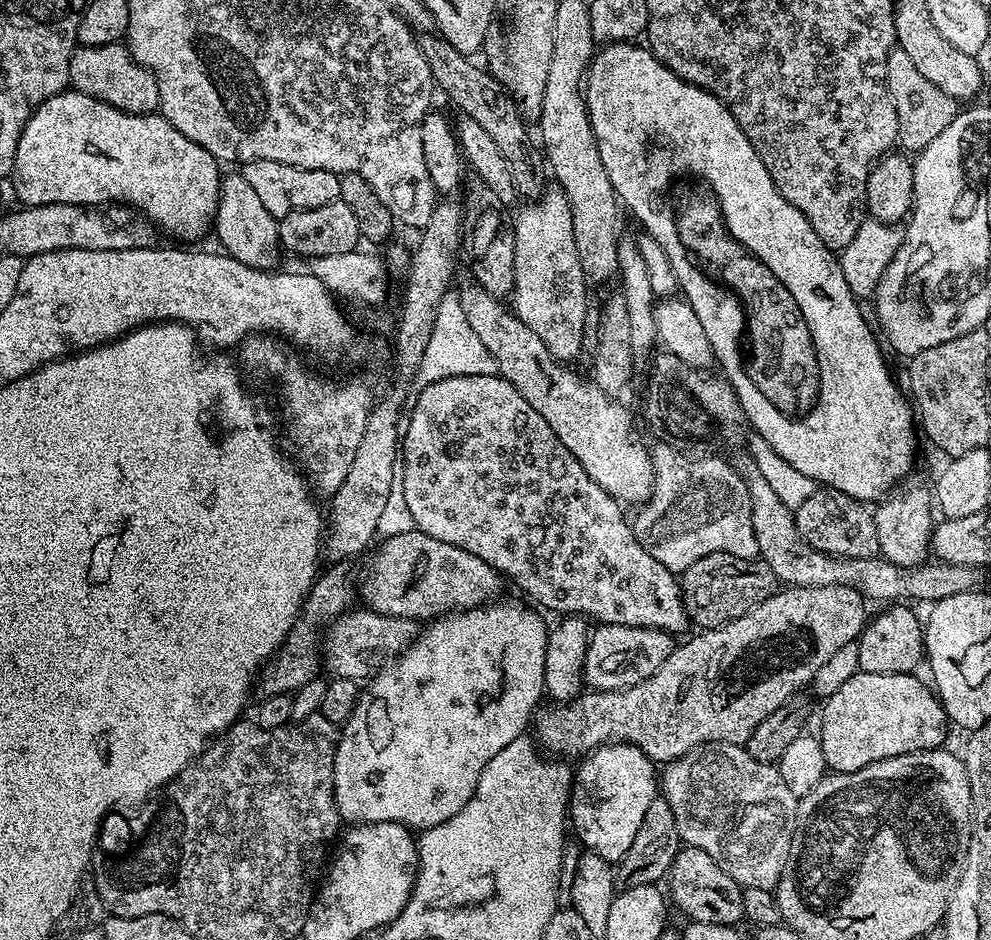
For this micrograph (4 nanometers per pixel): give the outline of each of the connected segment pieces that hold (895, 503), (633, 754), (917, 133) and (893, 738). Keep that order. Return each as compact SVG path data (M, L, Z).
M912 484L909 488L897 487L875 505L872 516L877 523L879 555L883 559L894 562L894 566L903 568L919 568L930 556L930 543L934 519L934 500L920 484Z
M627 742L603 744L594 749L575 765L572 781L572 799L570 801L570 828L585 845L587 851L600 856L609 862L619 862L630 850L630 842L634 842L634 834L638 834L638 826L642 826L642 818L650 802L658 795L657 765L638 746Z
M898 46L893 47L886 62L886 82L888 93L892 95L892 101L898 114L898 144L905 153L919 154L950 122L954 122L958 111L958 102L950 98L943 90L938 90L934 82L928 81L920 71L914 67L914 62L906 55L906 50Z
M857 671L839 686L834 695L823 701L824 717L820 720L818 739L822 746L825 765L831 771L853 772L879 760L939 748L945 743L944 739L948 736L948 728L950 729L948 716L944 713L939 696L918 677L919 675L906 672L874 674Z

